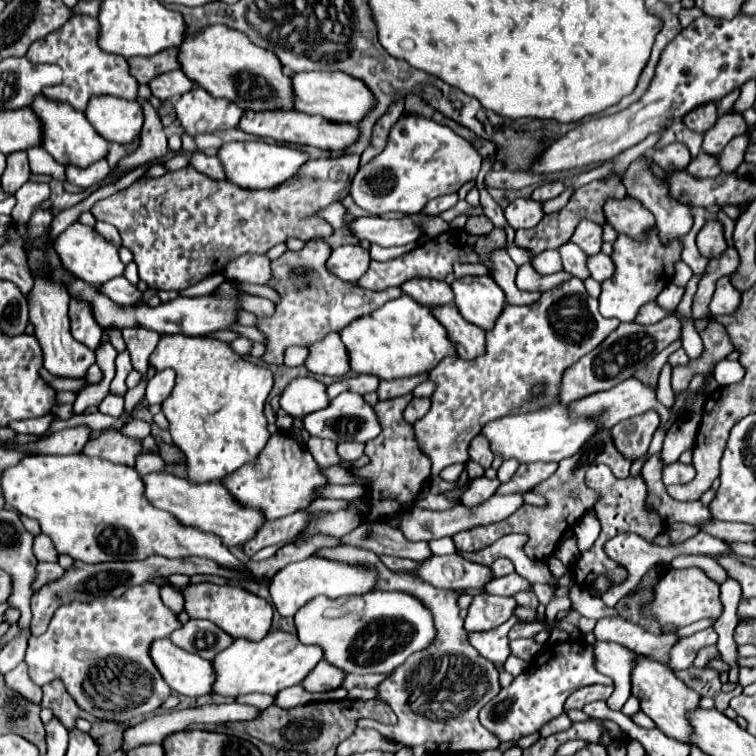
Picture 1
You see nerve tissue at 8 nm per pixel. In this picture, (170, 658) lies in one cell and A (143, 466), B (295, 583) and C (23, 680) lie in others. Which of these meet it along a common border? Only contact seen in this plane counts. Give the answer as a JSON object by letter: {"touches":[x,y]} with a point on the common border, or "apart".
{"A":"apart","B":"apart","C":"apart"}

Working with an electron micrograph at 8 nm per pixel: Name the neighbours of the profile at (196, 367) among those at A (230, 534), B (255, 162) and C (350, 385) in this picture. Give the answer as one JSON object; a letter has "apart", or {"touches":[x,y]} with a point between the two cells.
{"A":{"touches":[204,482]},"B":"apart","C":"apart"}

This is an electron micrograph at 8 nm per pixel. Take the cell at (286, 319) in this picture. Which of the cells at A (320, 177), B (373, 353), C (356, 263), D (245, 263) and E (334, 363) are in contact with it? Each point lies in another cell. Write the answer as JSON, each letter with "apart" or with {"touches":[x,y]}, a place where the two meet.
{"A":{"touches":[315,237]},"B":{"touches":[371,311]},"C":{"touches":[335,273]},"D":{"touches":[271,272]},"E":{"touches":[322,337]}}

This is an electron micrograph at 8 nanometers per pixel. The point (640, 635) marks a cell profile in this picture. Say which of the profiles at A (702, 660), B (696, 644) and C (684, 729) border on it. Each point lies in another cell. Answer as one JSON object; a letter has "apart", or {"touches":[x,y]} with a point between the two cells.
{"A":"apart","B":{"touches":[669,653]},"C":{"touches":[654,659]}}

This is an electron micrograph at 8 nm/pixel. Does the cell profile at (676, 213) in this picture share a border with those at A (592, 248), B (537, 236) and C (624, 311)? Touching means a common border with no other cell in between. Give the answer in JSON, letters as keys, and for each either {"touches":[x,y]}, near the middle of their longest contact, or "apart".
{"A":"apart","B":{"touches":[624,187]},"C":{"touches":[661,243]}}

